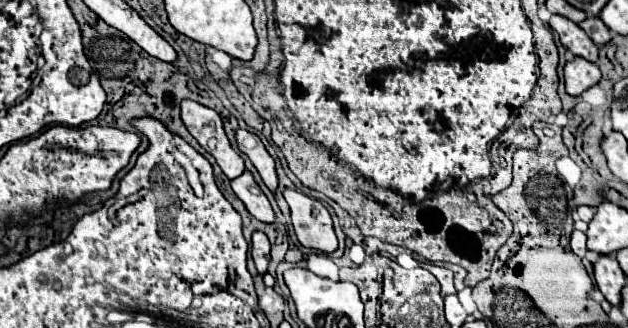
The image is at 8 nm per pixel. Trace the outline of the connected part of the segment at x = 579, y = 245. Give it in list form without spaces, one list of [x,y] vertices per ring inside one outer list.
[[[574,230],[571,235],[570,246],[571,250],[580,258],[584,258],[587,252],[587,236],[584,232]]]

